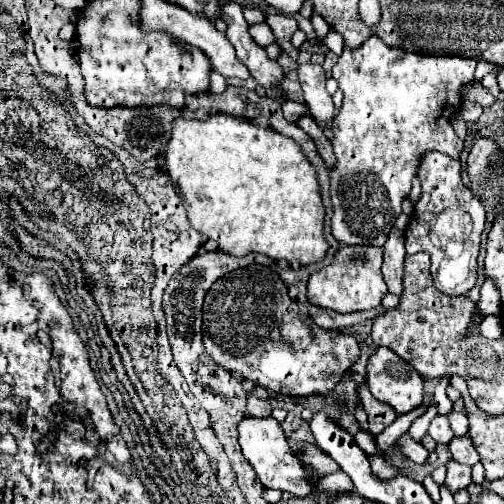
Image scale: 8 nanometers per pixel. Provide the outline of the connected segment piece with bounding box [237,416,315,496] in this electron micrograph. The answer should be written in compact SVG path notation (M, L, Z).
M247 416L239 424L239 444L243 450L243 456L251 462L253 470L257 472L257 478L265 488L275 488L289 492L291 496L309 496L315 492L315 486L307 480L307 472L303 470L301 460L295 456L291 446L287 444L285 432L281 424L275 418L251 418Z

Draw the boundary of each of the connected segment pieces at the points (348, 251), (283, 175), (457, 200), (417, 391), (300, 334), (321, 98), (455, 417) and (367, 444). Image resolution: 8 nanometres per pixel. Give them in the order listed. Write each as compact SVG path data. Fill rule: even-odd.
M341 246L329 266L311 274L307 284L307 298L313 306L343 314L377 308L387 294L387 286L381 276L381 264L383 248L379 246Z
M217 114L207 120L179 118L175 122L165 152L165 170L183 196L191 226L219 242L223 252L235 256L259 252L271 260L287 260L289 264L315 264L325 258L329 244L323 234L325 206L319 192L321 186L313 164L307 160L299 144L291 138L243 118Z
M427 152L419 164L421 196L405 228L405 250L431 254L431 274L437 290L443 294L467 294L477 280L477 254L485 224L485 208L461 180L461 162L441 154Z
M379 348L369 358L367 384L369 384L371 394L377 400L393 406L393 410L397 414L407 414L407 412L415 410L417 406L421 406L421 402L423 402L423 378L421 378L421 374L409 362L405 362L393 350L387 350L387 348Z
M247 266L235 270L231 276L223 276L211 286L203 304L203 344L207 354L225 370L239 374L245 380L253 380L257 386L291 396L307 394L329 394L333 386L341 380L345 370L359 358L361 350L353 336L343 336L341 332L323 332L317 328L317 334L311 332L311 320L299 316L297 304L289 298L287 286L283 280L269 272L267 266Z
M301 64L299 66L299 82L305 94L305 102L311 108L313 118L323 124L329 122L335 114L335 106L331 100L331 94L325 88L325 70L323 66L315 64Z
M451 411L447 414L454 436L462 437L468 433L468 418L463 412Z
M361 430L354 436L354 440L367 456L378 452L375 437L370 432Z

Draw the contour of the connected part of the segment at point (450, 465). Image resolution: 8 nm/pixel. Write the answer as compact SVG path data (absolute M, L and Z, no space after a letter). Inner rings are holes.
M455 460L447 462L447 480L445 480L445 488L455 494L463 488L467 488L471 484L471 468L463 466L463 464L455 464Z

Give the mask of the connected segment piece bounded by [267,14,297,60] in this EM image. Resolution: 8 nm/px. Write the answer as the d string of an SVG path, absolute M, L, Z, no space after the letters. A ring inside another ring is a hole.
M271 14L267 16L267 24L271 26L271 30L275 32L277 44L285 50L287 56L291 56L293 60L297 60L297 50L291 46L291 36L297 32L297 22L293 16L285 16L285 14Z

